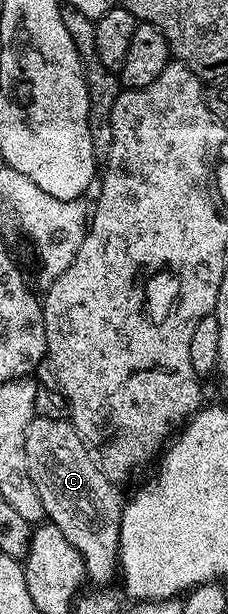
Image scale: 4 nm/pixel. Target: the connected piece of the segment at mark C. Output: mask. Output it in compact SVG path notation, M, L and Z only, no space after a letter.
M35 417L27 429L27 469L31 473L31 481L35 481L35 489L43 501L46 516L61 530L63 537L75 545L77 552L85 562L85 574L94 584L109 585L119 575L117 554L119 553L119 525L121 524L122 496L117 496L118 488L103 473L94 452L81 434L75 430L69 419L52 419L51 417Z

